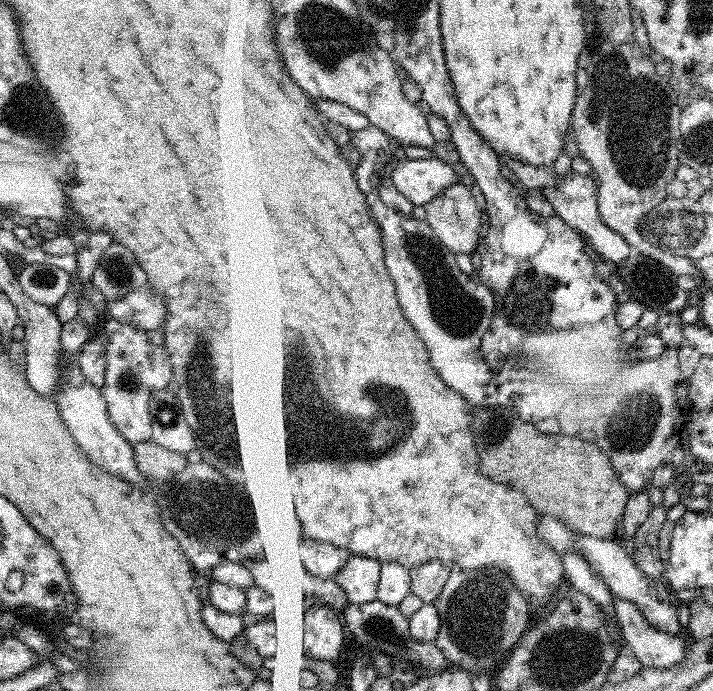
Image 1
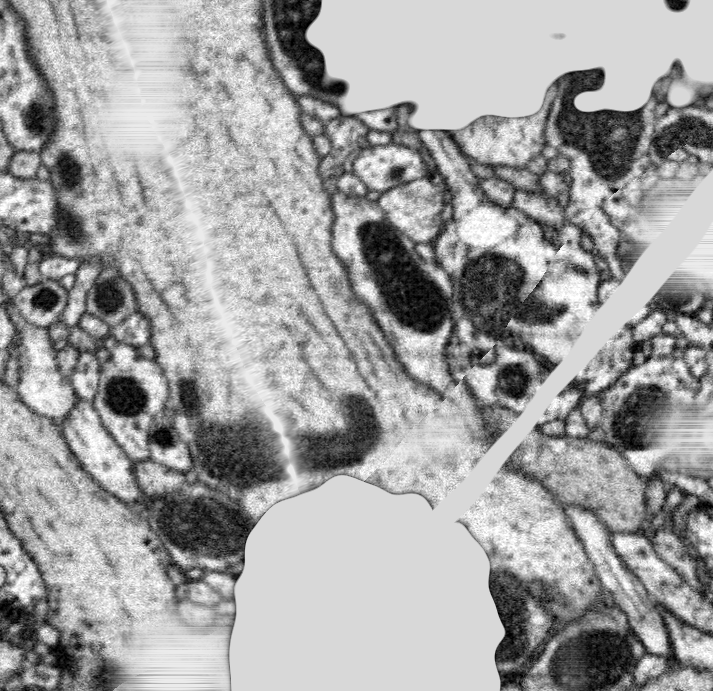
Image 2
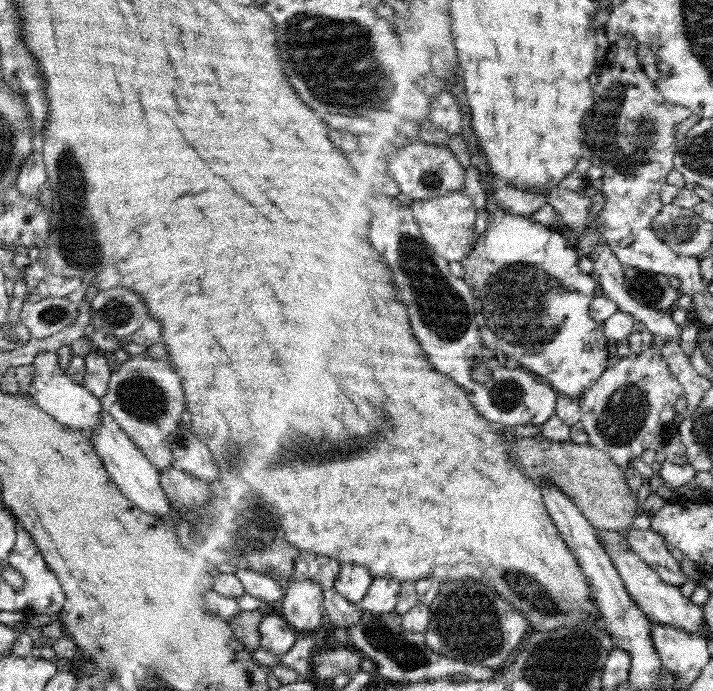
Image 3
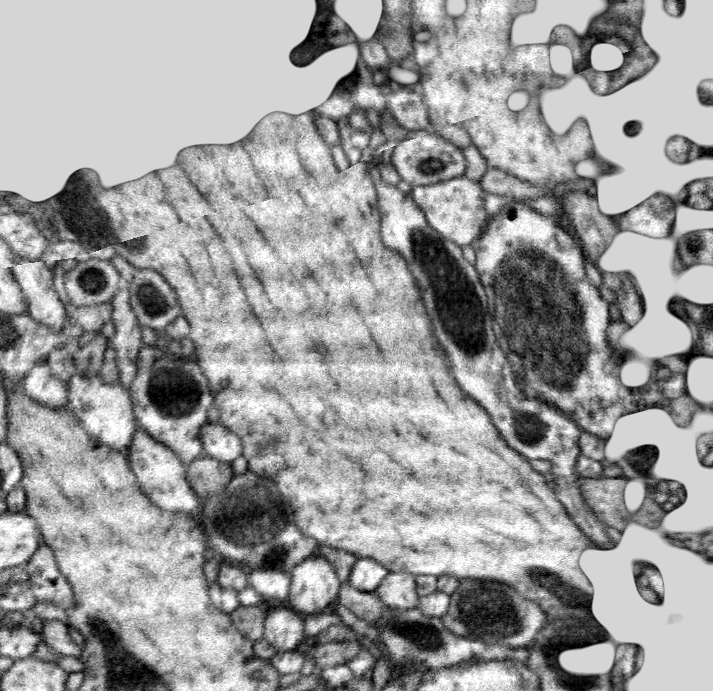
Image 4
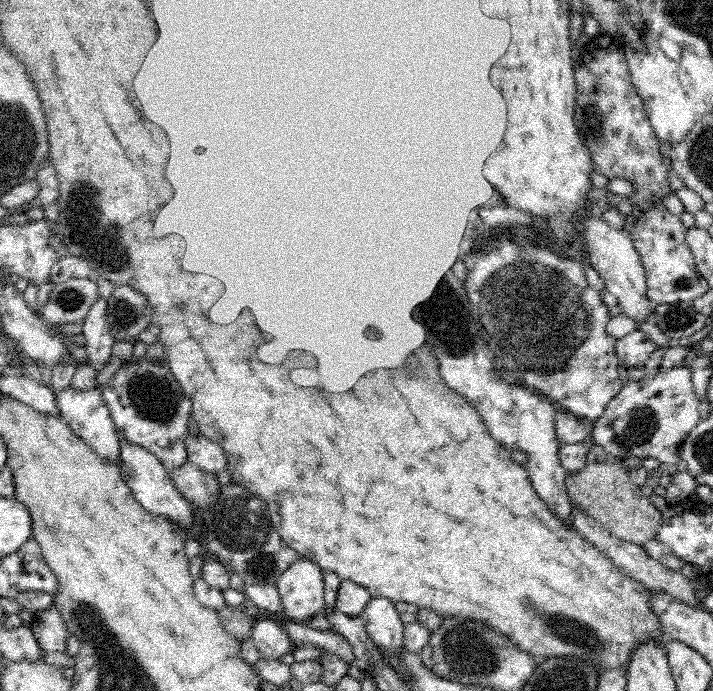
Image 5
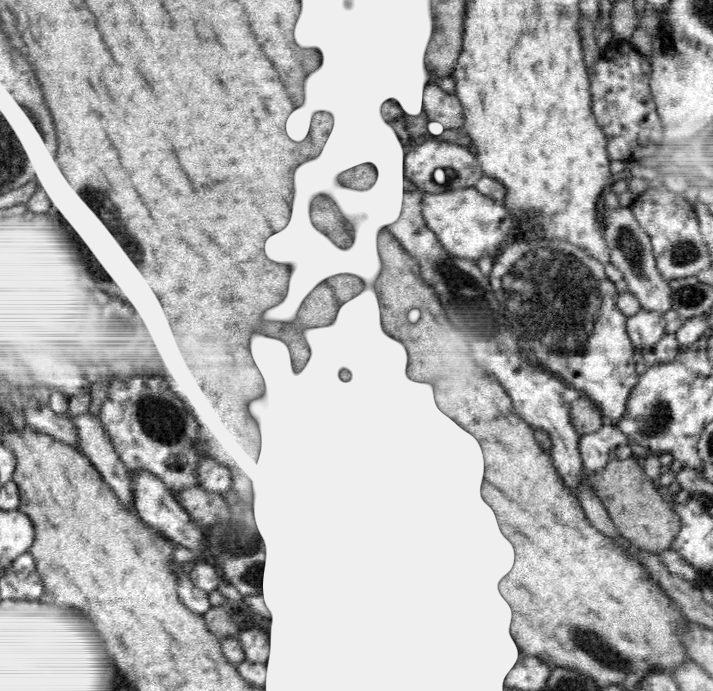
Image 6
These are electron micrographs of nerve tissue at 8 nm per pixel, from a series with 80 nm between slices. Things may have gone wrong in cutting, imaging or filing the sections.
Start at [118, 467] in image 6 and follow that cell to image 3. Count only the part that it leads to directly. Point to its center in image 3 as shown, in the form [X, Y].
[68, 402]

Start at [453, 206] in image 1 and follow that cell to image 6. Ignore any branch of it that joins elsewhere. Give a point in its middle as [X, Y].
[470, 226]

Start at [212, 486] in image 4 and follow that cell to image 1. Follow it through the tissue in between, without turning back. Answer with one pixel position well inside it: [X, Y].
[157, 463]

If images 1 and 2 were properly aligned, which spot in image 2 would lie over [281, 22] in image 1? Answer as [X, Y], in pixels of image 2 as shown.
[258, 8]

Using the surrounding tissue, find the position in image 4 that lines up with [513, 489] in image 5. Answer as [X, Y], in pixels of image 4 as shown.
[533, 491]

